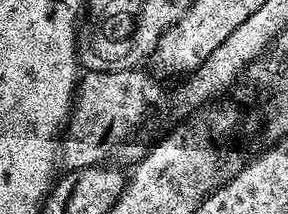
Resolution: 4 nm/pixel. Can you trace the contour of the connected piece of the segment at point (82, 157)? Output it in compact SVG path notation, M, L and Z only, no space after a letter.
M144 69L131 71L85 70L76 85L76 97L72 101L72 113L66 124L66 138L62 143L62 163L68 171L79 167L95 167L103 164L108 154L129 142L132 135L144 123L151 107L164 99L160 83Z

